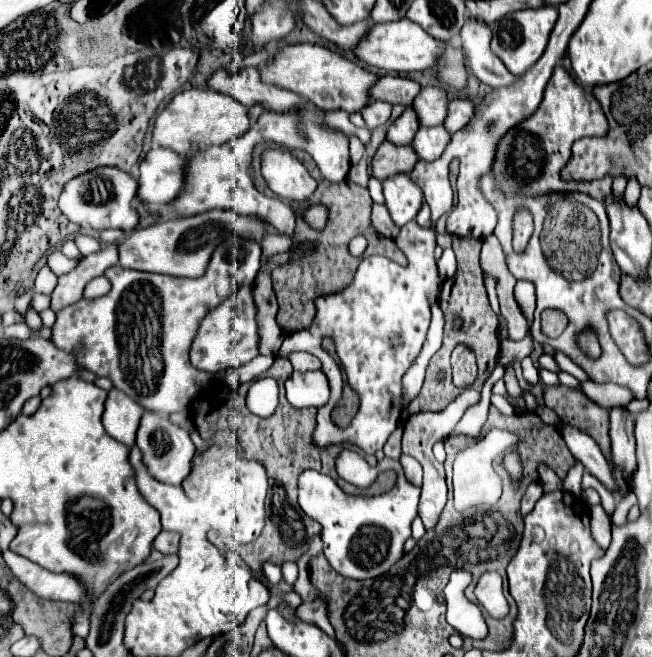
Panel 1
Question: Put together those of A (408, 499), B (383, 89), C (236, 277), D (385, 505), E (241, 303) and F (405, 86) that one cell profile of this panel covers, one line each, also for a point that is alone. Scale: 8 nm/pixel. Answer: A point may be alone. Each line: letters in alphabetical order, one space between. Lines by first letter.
A D
B F
C
E

